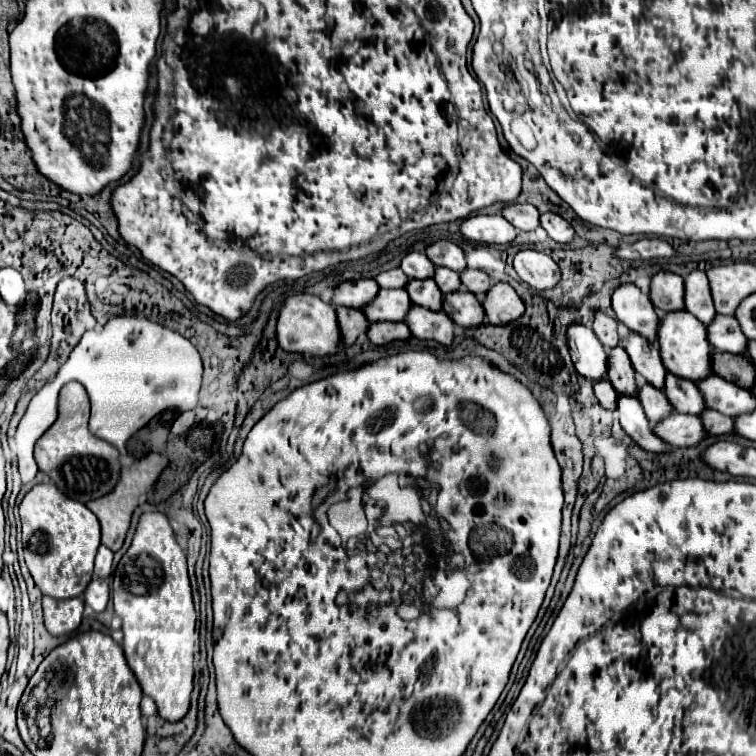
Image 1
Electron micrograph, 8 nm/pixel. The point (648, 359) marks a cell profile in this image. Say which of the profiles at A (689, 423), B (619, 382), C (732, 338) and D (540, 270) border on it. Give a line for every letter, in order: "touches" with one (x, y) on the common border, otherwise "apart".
A: apart
B: touches (630, 359)
C: apart
D: apart

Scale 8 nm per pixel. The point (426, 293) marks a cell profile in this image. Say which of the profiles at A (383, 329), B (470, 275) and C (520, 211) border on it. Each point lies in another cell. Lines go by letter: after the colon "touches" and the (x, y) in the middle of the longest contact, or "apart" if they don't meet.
A: apart
B: apart
C: apart

